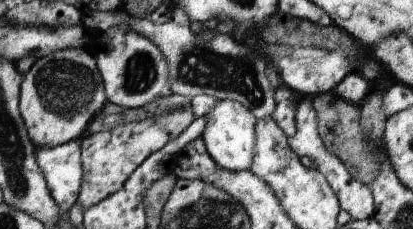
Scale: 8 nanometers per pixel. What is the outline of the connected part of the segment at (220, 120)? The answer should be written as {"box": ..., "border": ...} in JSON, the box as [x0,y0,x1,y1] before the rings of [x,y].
{"box":[203,100,256,171],"border":[[[222,100],[214,105],[214,109],[205,116],[209,119],[203,139],[208,154],[217,166],[228,171],[248,171],[254,163],[256,155],[256,137],[254,135],[254,115],[238,101]]]}

